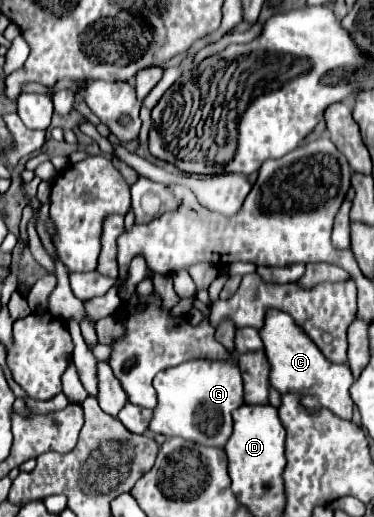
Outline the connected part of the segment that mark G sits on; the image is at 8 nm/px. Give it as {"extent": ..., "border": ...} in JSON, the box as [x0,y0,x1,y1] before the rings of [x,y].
{"extent":[150,359,244,447],"border":[[[190,359],[182,365],[160,371],[154,377],[158,405],[150,431],[166,437],[182,437],[206,447],[224,447],[232,435],[232,411],[244,403],[244,387],[238,365],[228,361]]]}

